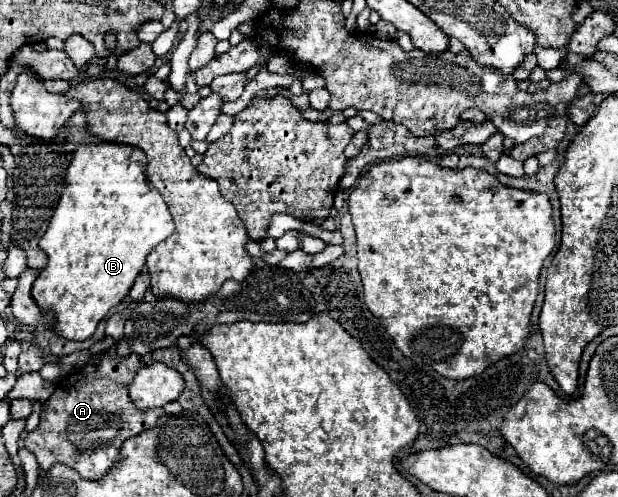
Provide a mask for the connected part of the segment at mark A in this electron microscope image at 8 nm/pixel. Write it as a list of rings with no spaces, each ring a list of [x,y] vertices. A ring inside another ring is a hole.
[[[110,348],[96,366],[86,364],[82,368],[80,380],[84,384],[76,384],[76,374],[72,374],[66,382],[56,386],[54,394],[46,402],[38,428],[24,438],[26,448],[36,456],[44,472],[50,470],[52,464],[60,462],[74,468],[86,480],[100,480],[118,460],[118,452],[128,438],[156,426],[158,418],[166,414],[164,408],[138,410],[128,396],[128,384],[142,366],[140,356],[130,354],[120,358]]]

